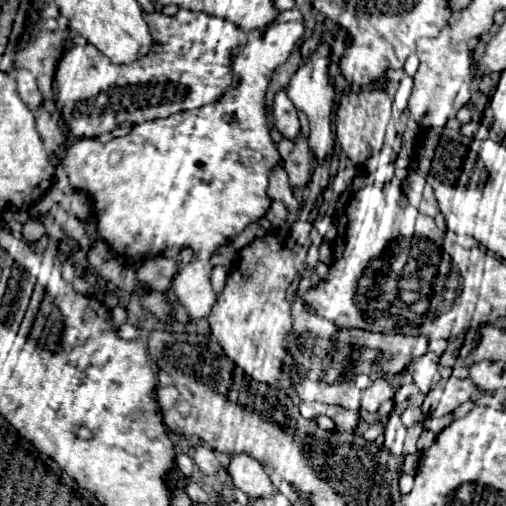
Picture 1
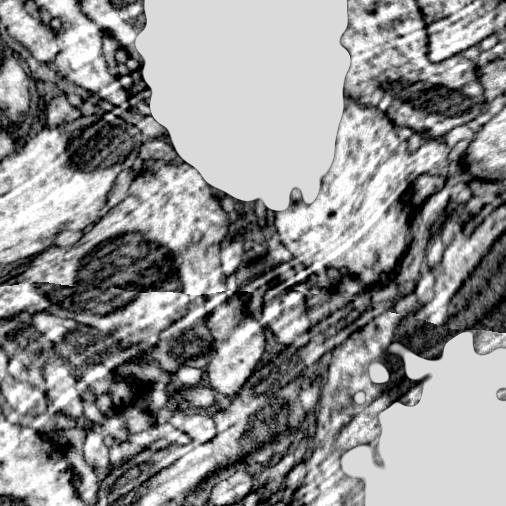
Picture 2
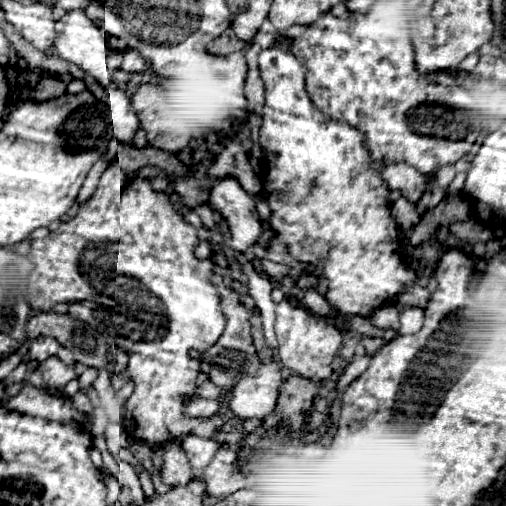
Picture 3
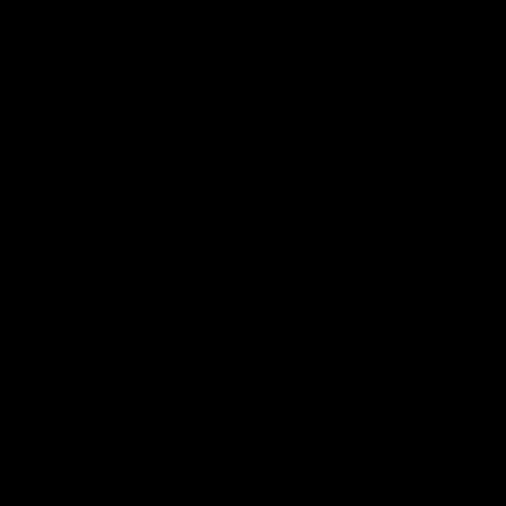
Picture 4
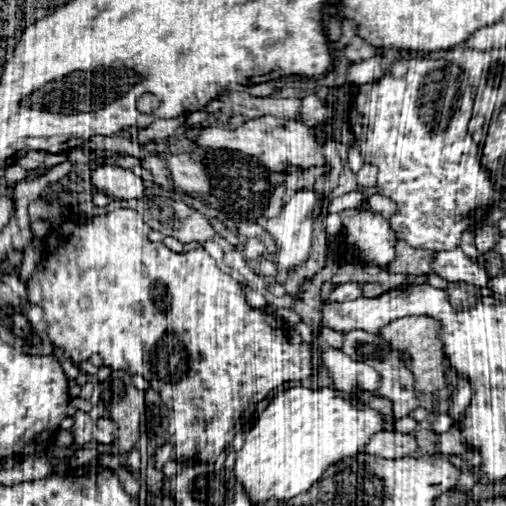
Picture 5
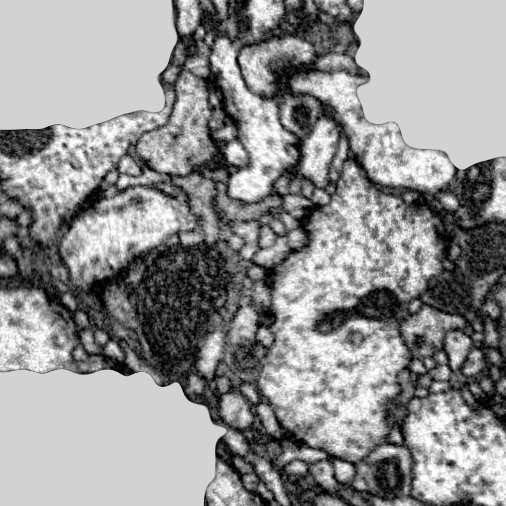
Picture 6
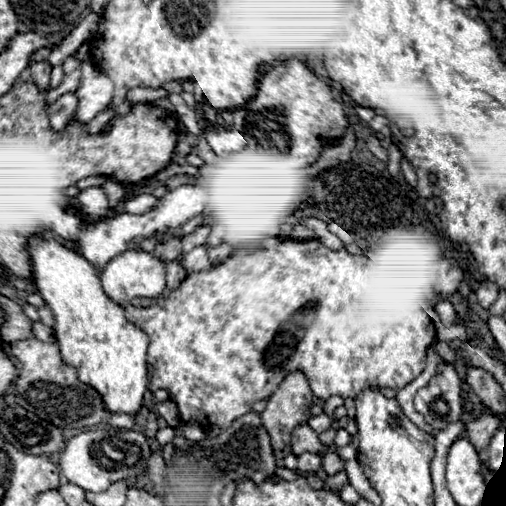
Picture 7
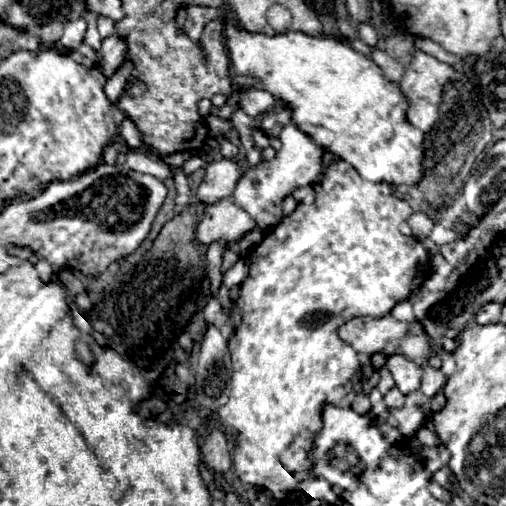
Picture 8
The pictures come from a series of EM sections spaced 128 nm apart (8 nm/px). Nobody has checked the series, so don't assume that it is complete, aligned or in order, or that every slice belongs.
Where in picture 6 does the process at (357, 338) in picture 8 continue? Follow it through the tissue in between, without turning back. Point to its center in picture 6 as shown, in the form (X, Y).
(423, 332)

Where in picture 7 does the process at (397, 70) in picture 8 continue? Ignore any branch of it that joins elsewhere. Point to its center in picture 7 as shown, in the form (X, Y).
(46, 316)

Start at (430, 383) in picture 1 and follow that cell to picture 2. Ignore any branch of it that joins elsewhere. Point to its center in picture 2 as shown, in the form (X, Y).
(60, 386)

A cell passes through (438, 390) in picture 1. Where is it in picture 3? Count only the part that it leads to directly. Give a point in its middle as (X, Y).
(54, 374)

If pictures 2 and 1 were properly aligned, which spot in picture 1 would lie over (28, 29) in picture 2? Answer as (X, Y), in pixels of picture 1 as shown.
(492, 50)

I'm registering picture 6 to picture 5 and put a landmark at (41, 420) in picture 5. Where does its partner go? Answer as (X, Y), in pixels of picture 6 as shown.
(483, 407)

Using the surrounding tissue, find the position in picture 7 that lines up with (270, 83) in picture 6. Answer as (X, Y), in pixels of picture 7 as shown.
(52, 245)

